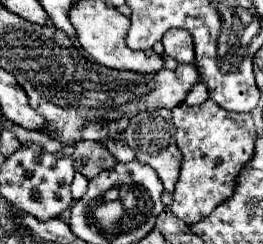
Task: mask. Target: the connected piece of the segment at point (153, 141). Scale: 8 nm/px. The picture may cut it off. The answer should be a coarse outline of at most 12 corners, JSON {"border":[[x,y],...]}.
{"border":[[171,110],[139,112],[125,130],[137,160],[173,194],[181,170]]}

